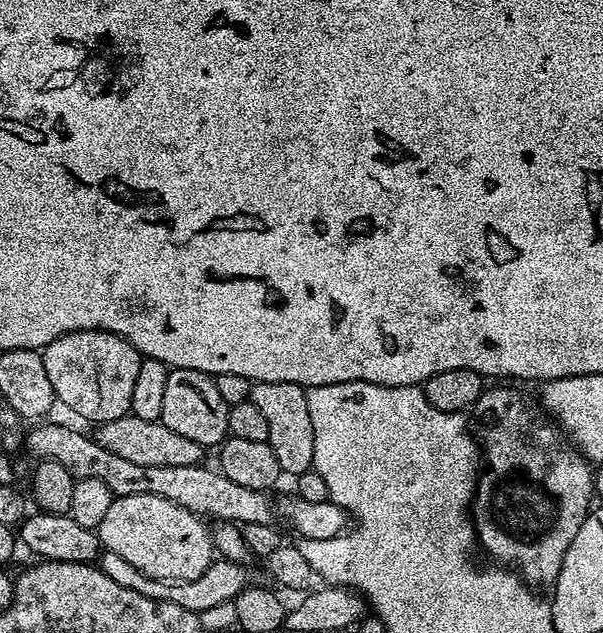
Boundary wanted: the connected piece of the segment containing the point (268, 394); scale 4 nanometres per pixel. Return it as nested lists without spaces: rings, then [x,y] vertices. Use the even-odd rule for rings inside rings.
[[[292,382],[255,383],[250,390],[250,401],[264,413],[268,422],[268,438],[280,462],[280,470],[287,477],[297,478],[300,474],[311,471],[314,467],[316,442],[312,434],[312,418],[308,415],[308,398],[306,389],[301,384]]]

